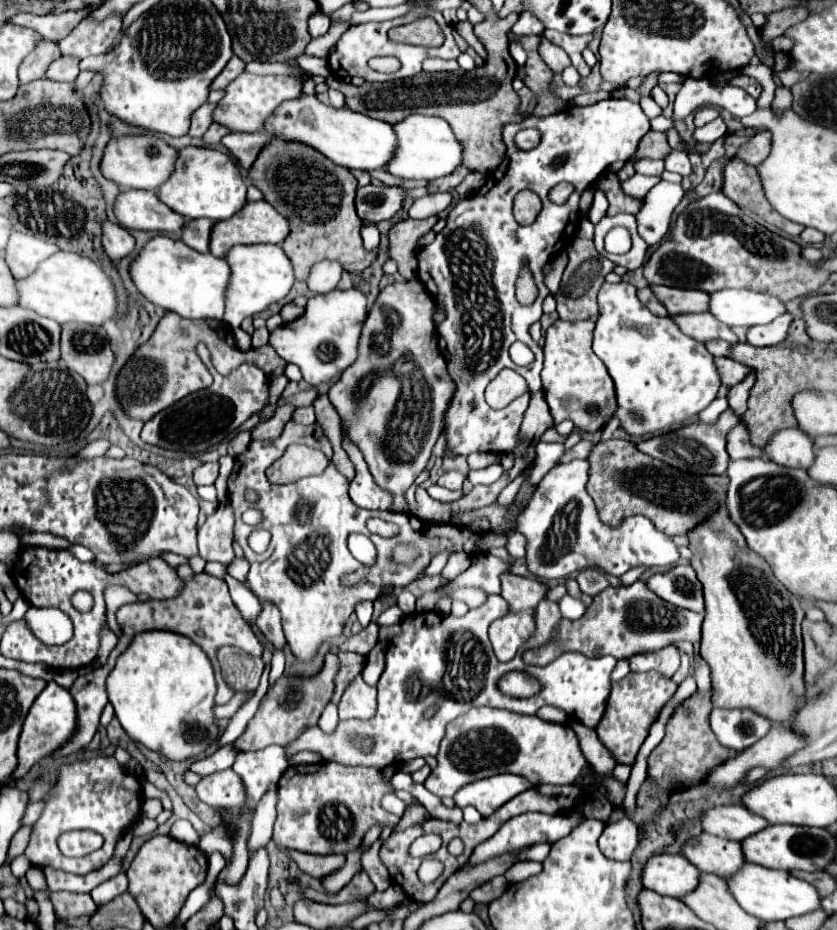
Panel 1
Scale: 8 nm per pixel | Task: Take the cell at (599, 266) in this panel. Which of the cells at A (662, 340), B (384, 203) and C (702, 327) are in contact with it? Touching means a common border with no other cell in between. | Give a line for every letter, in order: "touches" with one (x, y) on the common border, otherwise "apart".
A: touches (597, 303)
B: apart
C: apart

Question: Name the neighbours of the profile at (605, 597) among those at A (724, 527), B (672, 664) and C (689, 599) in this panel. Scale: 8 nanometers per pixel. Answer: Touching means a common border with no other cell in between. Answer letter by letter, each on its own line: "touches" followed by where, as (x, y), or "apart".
A: touches (701, 626)
B: touches (652, 651)
C: touches (671, 603)

